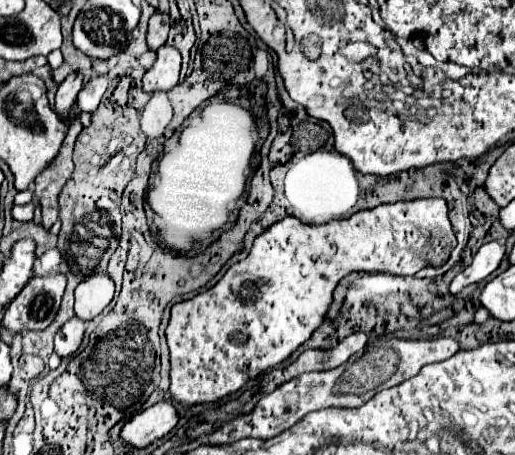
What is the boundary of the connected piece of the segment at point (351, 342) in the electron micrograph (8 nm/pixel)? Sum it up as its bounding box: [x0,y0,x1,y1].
[267,333,367,393]

